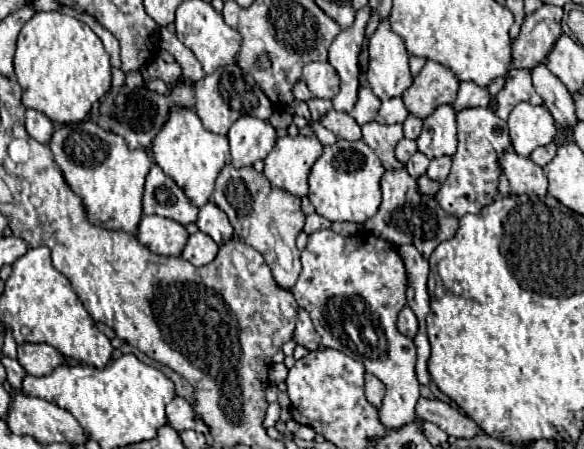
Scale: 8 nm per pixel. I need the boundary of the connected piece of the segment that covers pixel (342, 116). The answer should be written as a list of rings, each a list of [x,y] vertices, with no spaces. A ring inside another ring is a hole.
[[[329,110],[327,114],[323,114],[319,118],[319,122],[327,130],[331,130],[335,136],[339,136],[343,140],[361,140],[361,128],[359,128],[359,124],[347,112]]]

